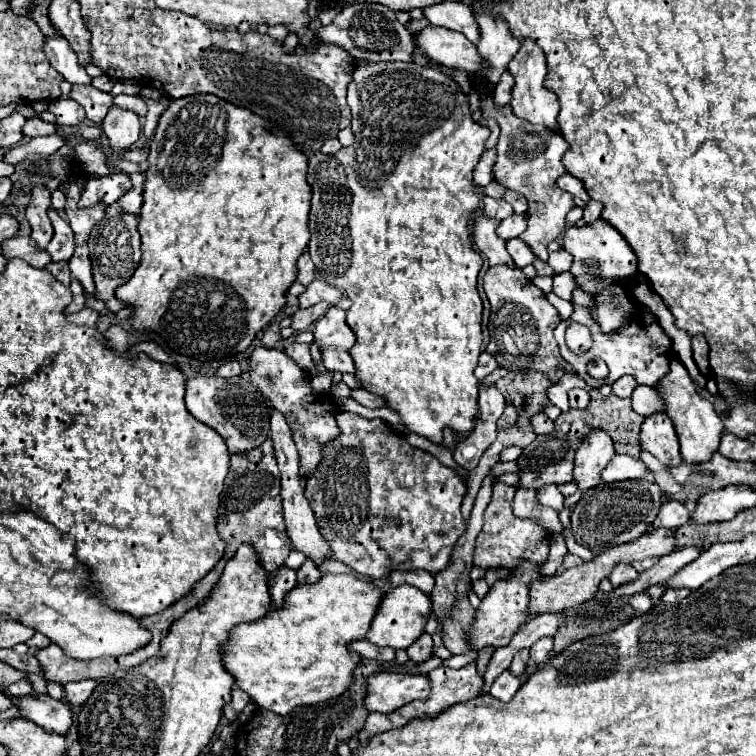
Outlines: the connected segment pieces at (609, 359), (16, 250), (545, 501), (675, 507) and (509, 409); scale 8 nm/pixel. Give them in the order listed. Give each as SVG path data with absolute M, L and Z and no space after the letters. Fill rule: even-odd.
M580 287L574 289L572 293L572 305L574 305L574 313L568 321L562 321L556 329L554 329L554 337L558 341L558 347L560 347L560 355L574 367L576 373L580 373L580 377L594 389L602 387L602 385L612 385L616 379L620 379L622 375L634 375L638 385L648 385L648 387L656 387L656 381L660 381L660 377L664 377L664 373L668 373L668 353L672 353L672 341L670 337L664 333L664 329L658 325L656 317L652 315L650 309L646 309L644 305L638 305L640 309L640 315L644 315L644 325L632 325L626 323L620 327L620 331L616 333L602 333L600 325L596 325L594 317L592 317L592 309L588 309L588 305L592 305L588 293L584 293ZM576 321L576 323L582 323L582 325L588 325L590 327L590 333L592 333L592 339L594 339L594 345L588 353L584 355L574 355L568 347L566 347L566 341L564 341L564 331L566 327ZM594 357L602 357L610 369L610 375L602 381L598 379L592 379L588 373L586 373L586 365L588 361L592 361Z
M12 237L2 243L2 249L4 249L6 259L20 257L22 261L26 261L32 267L44 267L46 263L50 263L48 253L40 249L30 237Z
M546 485L544 489L538 489L538 501L544 505L544 507L552 507L556 511L560 511L564 507L564 497L562 493L558 491L556 485Z
M668 499L668 501L662 503L660 513L656 515L656 521L652 523L652 527L656 527L656 529L658 529L658 527L678 529L680 525L688 523L688 517L690 517L690 513L688 513L688 509L686 509L680 501Z
M506 401L506 405L504 405L504 413L502 413L500 419L498 419L498 429L510 429L516 421L518 421L518 413L516 413L516 409L514 409L512 403Z

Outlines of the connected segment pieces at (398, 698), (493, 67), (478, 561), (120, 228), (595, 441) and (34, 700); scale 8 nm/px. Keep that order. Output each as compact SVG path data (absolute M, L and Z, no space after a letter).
M374 673L368 677L364 707L368 711L392 713L402 705L428 697L430 681L426 675Z
M474 11L474 17L480 27L478 53L490 63L490 67L484 69L482 75L490 81L490 85L496 85L500 81L500 75L506 71L510 59L520 49L520 41L512 37L502 17L492 17L492 13L480 11Z
M494 483L492 501L484 513L484 527L476 537L474 565L484 569L492 569L492 567L514 569L520 561L532 561L536 565L542 565L546 561L550 551L550 531L528 519L520 519L512 513L514 491L516 491L514 487L508 487L504 483Z
M112 205L104 211L104 219L98 225L94 225L90 239L88 239L92 275L94 275L94 283L96 283L94 297L104 301L106 309L112 313L126 307L120 299L116 299L114 291L116 291L116 287L124 285L134 275L138 261L140 261L140 235L138 235L136 225L138 225L136 215L126 213L120 205Z
M596 429L592 431L582 445L576 451L574 461L574 481L580 491L588 491L596 487L602 479L600 473L608 465L608 461L614 457L614 445L608 433Z
M50 695L20 697L16 707L20 711L20 717L44 727L50 733L64 735L72 725L70 707L66 707L62 701L52 699Z

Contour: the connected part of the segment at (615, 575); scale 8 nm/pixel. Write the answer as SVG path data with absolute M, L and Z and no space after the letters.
M620 563L616 565L616 569L612 569L610 573L610 581L612 581L612 587L620 587L632 579L636 579L638 571L630 565L630 563Z

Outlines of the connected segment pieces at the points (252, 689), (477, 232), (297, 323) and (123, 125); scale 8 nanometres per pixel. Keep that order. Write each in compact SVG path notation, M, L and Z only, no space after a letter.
M354 573L348 575L324 575L314 585L296 585L286 593L284 605L280 609L268 611L256 623L240 623L232 629L228 643L222 645L224 669L228 669L236 685L250 695L250 699L268 711L278 715L290 713L294 707L316 705L338 697L350 687L352 671L360 663L360 655L348 651L348 643L354 639L364 639L372 617L382 599L382 591L368 581L360 581Z
M486 215L474 219L474 243L478 251L488 257L490 265L512 265L512 257L506 251L506 241L496 235L500 221Z
M318 303L318 305L312 305L308 309L298 309L294 315L292 315L292 329L294 331L306 331L308 327L312 327L312 323L318 321L320 315L324 315L328 309L328 303Z
M112 107L102 123L104 133L108 137L108 147L112 151L126 151L130 149L140 137L140 119L132 111L124 111Z

